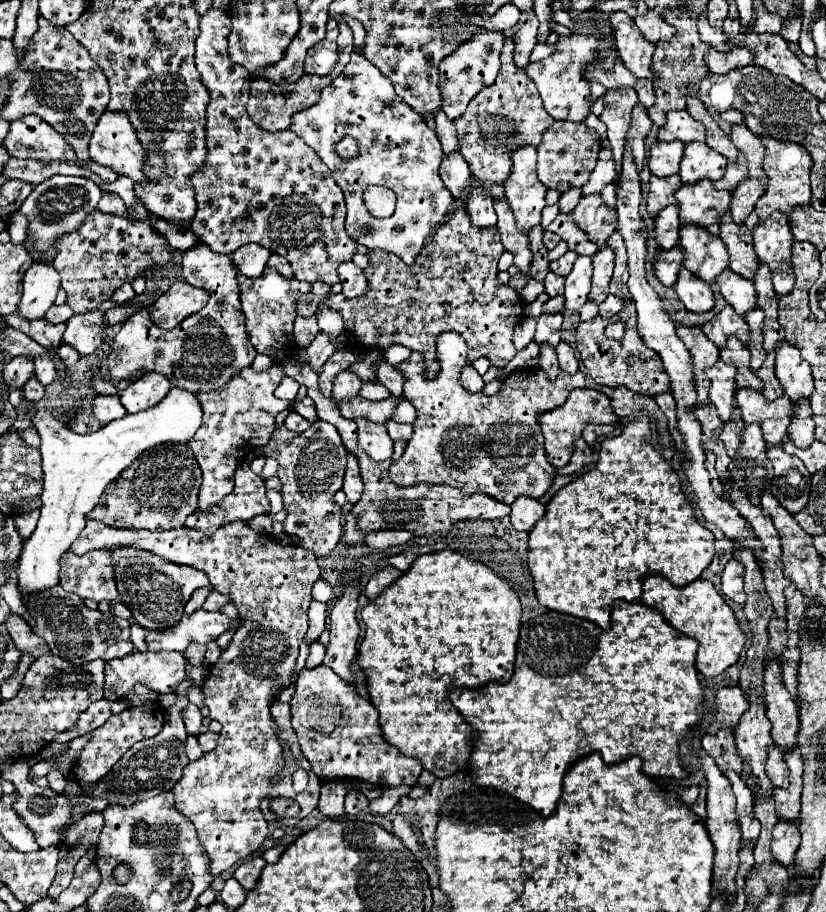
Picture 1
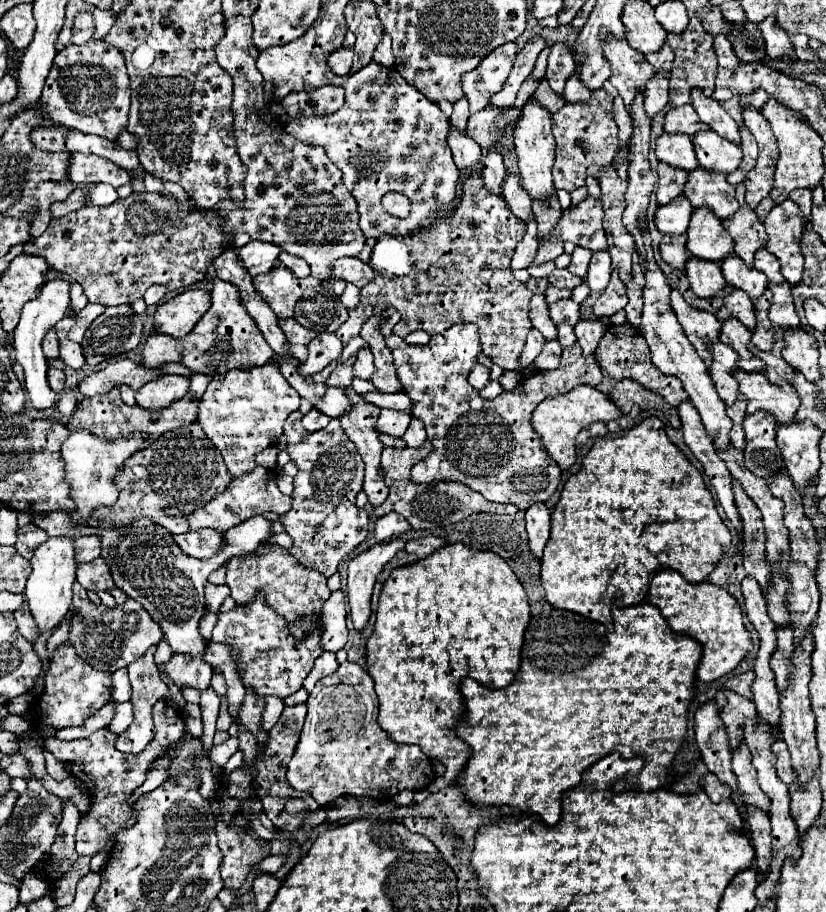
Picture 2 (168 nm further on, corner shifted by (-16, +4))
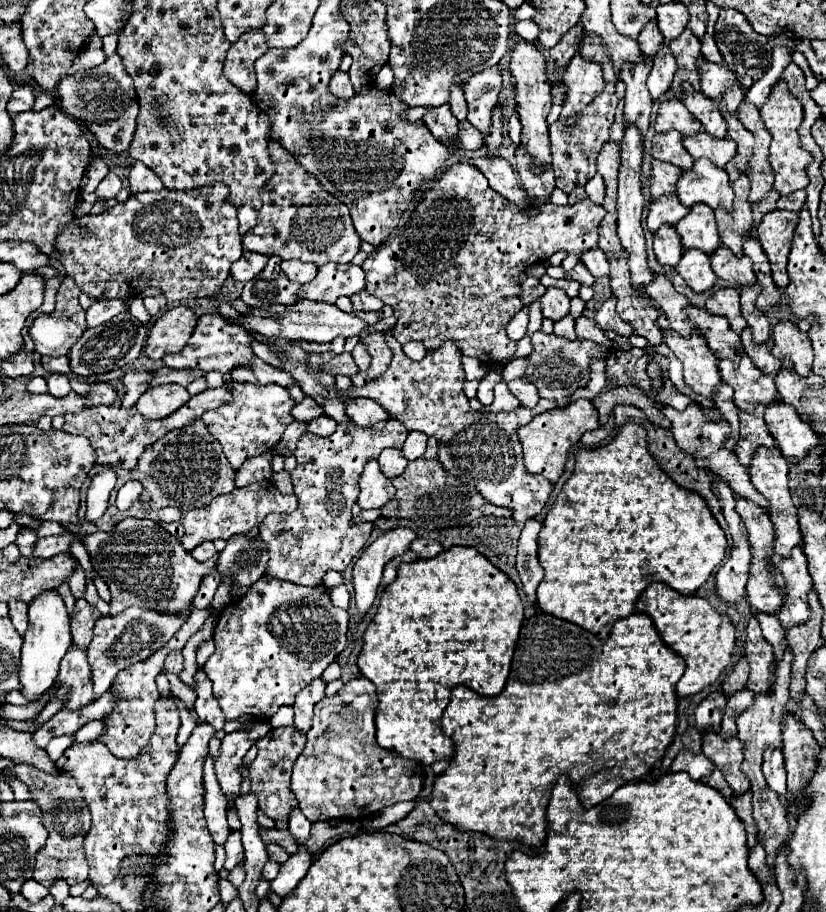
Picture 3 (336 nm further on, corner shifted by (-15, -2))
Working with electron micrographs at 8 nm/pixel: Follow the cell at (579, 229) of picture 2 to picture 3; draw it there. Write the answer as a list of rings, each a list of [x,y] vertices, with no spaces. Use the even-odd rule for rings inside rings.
[[[471,164],[451,166],[439,182],[427,192],[419,192],[415,204],[407,208],[397,230],[377,246],[363,262],[367,292],[393,308],[397,324],[393,336],[405,344],[409,340],[421,340],[427,350],[439,348],[447,340],[455,340],[465,356],[479,358],[483,364],[503,364],[515,356],[517,342],[507,336],[509,320],[523,308],[519,276],[525,272],[525,262],[541,262],[551,254],[563,250],[567,254],[581,256],[583,252],[597,248],[599,224],[605,216],[605,208],[593,204],[589,198],[579,200],[573,206],[545,204],[539,214],[527,218],[527,212],[519,212],[509,200],[503,200],[491,186],[479,168]]]

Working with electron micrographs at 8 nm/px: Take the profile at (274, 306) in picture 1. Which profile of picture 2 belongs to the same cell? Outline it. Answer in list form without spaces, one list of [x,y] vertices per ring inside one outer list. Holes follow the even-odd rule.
[[[274,266],[268,274],[260,274],[252,278],[256,292],[260,298],[274,310],[280,318],[290,318],[294,314],[294,304],[300,300],[302,292],[308,286],[316,286],[318,280],[308,278],[296,278],[288,268]]]

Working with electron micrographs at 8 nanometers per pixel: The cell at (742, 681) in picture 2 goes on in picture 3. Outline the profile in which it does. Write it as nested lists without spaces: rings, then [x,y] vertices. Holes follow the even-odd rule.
[[[741,658],[741,660],[737,662],[737,666],[733,668],[733,672],[727,676],[727,680],[723,682],[723,686],[721,686],[723,694],[729,698],[729,696],[733,696],[735,692],[743,690],[743,688],[747,686],[747,678],[749,678],[749,664],[747,664],[745,658]]]

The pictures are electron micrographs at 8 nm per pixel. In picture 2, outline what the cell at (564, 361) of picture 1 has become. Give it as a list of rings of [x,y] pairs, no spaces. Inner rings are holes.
[[[580,320],[574,330],[576,330],[576,338],[582,346],[584,356],[590,356],[596,352],[598,342],[602,340],[606,332],[606,324],[602,320]]]

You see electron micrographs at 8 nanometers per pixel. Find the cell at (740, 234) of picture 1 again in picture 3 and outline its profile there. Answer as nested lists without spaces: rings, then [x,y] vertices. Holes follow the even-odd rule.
[[[739,176],[733,182],[735,190],[735,200],[733,200],[733,210],[731,212],[715,212],[719,234],[723,244],[735,254],[743,256],[743,240],[753,236],[753,218],[751,218],[751,204],[747,200],[749,194],[749,180],[747,176]]]

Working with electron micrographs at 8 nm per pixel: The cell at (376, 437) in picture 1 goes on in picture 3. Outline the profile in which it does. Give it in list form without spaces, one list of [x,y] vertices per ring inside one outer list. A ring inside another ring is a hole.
[[[387,448],[387,450],[383,450],[377,460],[379,460],[381,472],[387,478],[399,476],[405,470],[405,466],[407,466],[407,458],[403,456],[403,452],[399,448]]]

